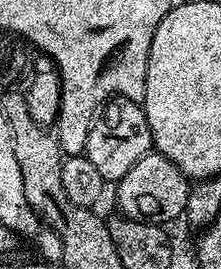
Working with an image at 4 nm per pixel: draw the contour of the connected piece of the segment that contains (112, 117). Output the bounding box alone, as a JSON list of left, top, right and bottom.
[83,98,153,184]

